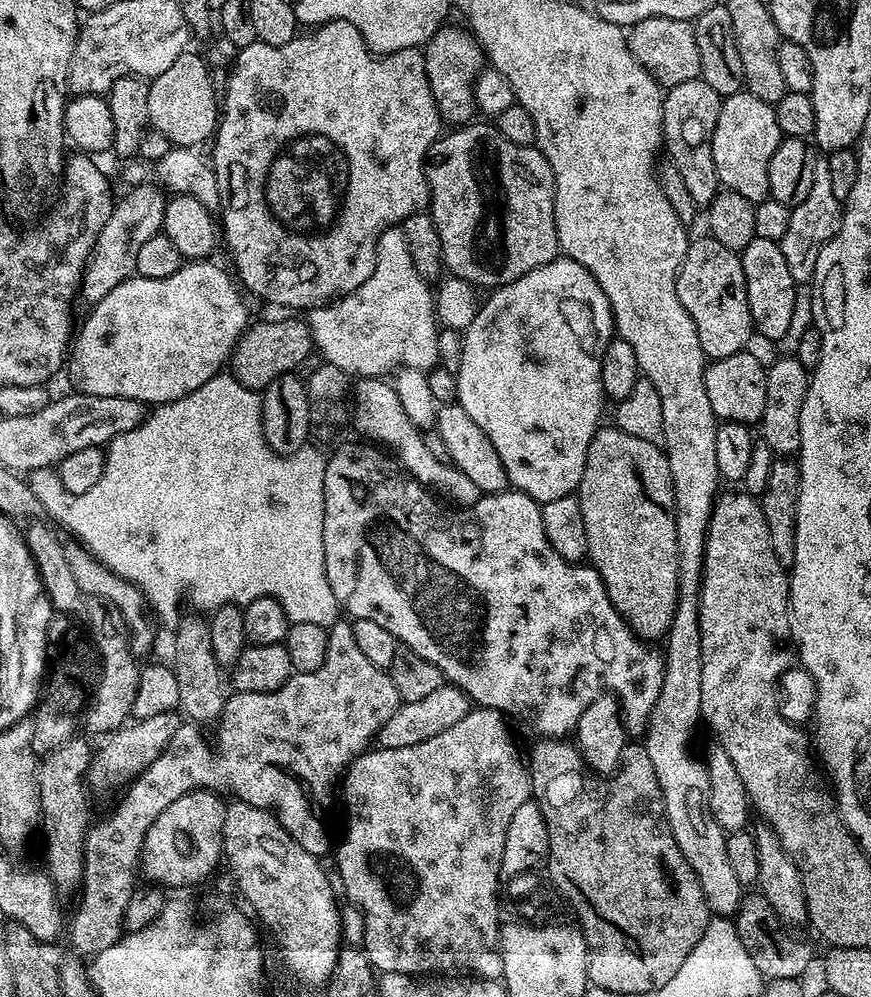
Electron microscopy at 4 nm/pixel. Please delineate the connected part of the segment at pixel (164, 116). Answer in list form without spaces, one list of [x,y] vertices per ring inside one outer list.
[[[187,50],[171,63],[162,74],[150,80],[148,123],[162,130],[173,146],[190,148],[213,139],[218,123],[218,88],[212,85],[208,64],[200,56]]]

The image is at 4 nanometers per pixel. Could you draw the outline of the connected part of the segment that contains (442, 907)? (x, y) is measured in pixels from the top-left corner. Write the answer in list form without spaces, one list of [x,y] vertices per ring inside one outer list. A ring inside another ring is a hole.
[[[473,707],[466,714],[466,718],[462,718],[462,722],[454,722],[454,726],[450,726],[450,730],[442,730],[442,734],[434,734],[434,738],[426,738],[426,742],[418,742],[418,746],[402,746],[398,750],[390,750],[379,746],[373,747],[367,752],[363,752],[358,759],[353,760],[348,765],[342,777],[342,796],[344,792],[344,808],[348,811],[348,821],[344,824],[344,837],[338,840],[334,848],[334,856],[336,852],[336,872],[340,875],[340,884],[344,887],[344,892],[348,895],[350,905],[355,906],[363,913],[365,932],[362,948],[367,953],[368,960],[377,973],[397,972],[398,974],[406,974],[407,976],[416,976],[417,974],[467,974],[472,978],[481,980],[499,981],[504,975],[504,966],[502,964],[502,954],[500,953],[500,925],[502,917],[500,917],[500,900],[496,897],[496,891],[502,888],[502,850],[506,850],[506,826],[510,826],[510,818],[514,818],[518,806],[522,806],[522,802],[526,802],[534,792],[532,787],[532,778],[530,775],[529,765],[520,757],[520,752],[516,749],[516,744],[512,741],[512,732],[508,729],[509,721],[503,712],[499,712],[497,708],[481,708]]]

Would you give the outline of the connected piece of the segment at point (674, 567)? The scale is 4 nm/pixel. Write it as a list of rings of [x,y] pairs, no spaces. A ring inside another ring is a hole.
[[[601,426],[596,429],[594,438],[588,447],[586,454],[586,466],[580,479],[578,489],[580,505],[582,506],[582,518],[584,519],[584,529],[586,530],[586,542],[588,543],[587,559],[591,567],[599,570],[600,577],[604,580],[606,594],[610,602],[614,602],[616,609],[622,614],[622,618],[627,620],[633,632],[645,642],[656,642],[656,639],[667,637],[668,627],[674,618],[676,609],[676,599],[678,598],[678,542],[676,541],[676,495],[672,489],[672,475],[668,465],[668,457],[661,445],[646,442],[646,438],[634,438],[634,434],[626,434],[622,429],[615,426]]]

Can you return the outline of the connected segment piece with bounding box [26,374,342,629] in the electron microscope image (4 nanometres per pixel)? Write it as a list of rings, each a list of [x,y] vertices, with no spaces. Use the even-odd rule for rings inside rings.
[[[221,374],[210,378],[198,390],[180,400],[172,400],[168,404],[153,407],[145,415],[144,420],[134,430],[126,430],[126,434],[118,434],[106,446],[102,478],[86,490],[86,494],[72,496],[60,481],[59,471],[49,468],[35,468],[27,473],[26,481],[34,496],[38,498],[41,509],[47,511],[66,531],[75,538],[89,555],[110,569],[116,576],[122,578],[136,588],[137,593],[146,601],[147,607],[156,611],[156,616],[164,624],[175,625],[181,619],[180,603],[184,595],[196,608],[201,608],[204,614],[211,614],[229,606],[243,606],[254,602],[263,596],[272,596],[282,606],[291,623],[312,622],[323,628],[331,628],[337,623],[342,609],[334,598],[334,590],[326,578],[326,562],[322,546],[322,530],[324,529],[324,466],[325,457],[313,446],[299,448],[291,456],[279,456],[269,448],[262,430],[262,396],[257,389],[242,386],[231,374]]]

